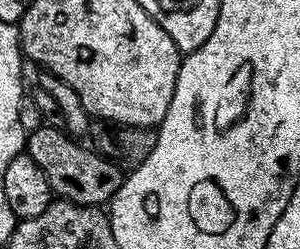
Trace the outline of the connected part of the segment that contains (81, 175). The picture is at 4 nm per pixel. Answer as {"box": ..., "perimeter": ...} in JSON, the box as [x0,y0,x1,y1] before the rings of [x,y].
{"box":[25,126,124,206],"perimeter":[[[43,126],[29,133],[25,151],[40,166],[44,178],[48,178],[50,191],[55,197],[69,200],[72,204],[87,206],[105,205],[121,186],[124,172],[113,159],[105,160],[90,148],[81,148],[77,139],[71,138],[61,127]]]}

